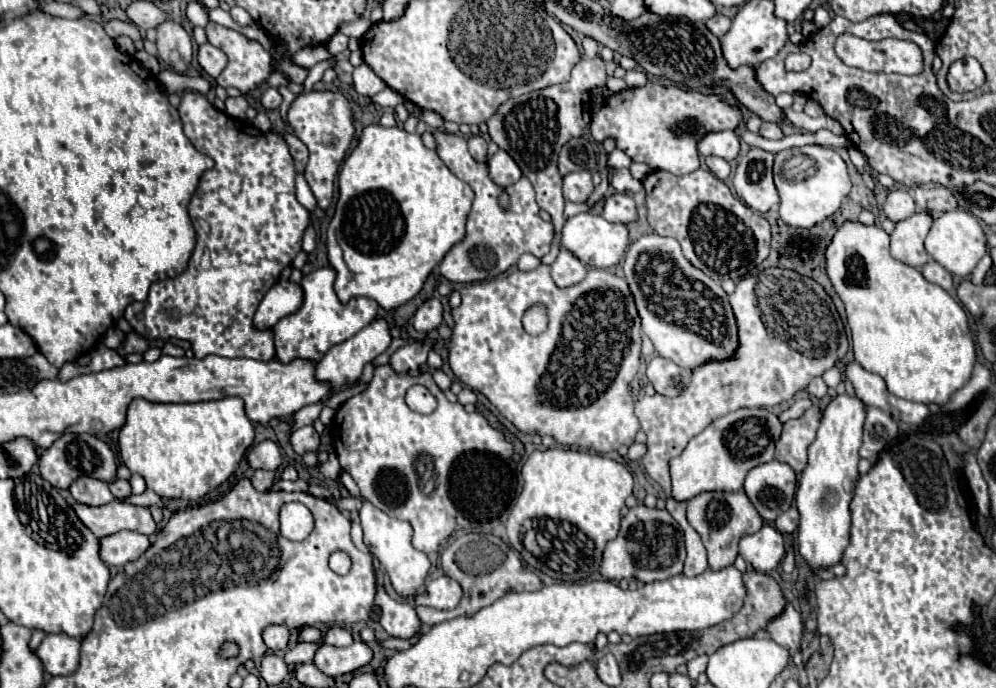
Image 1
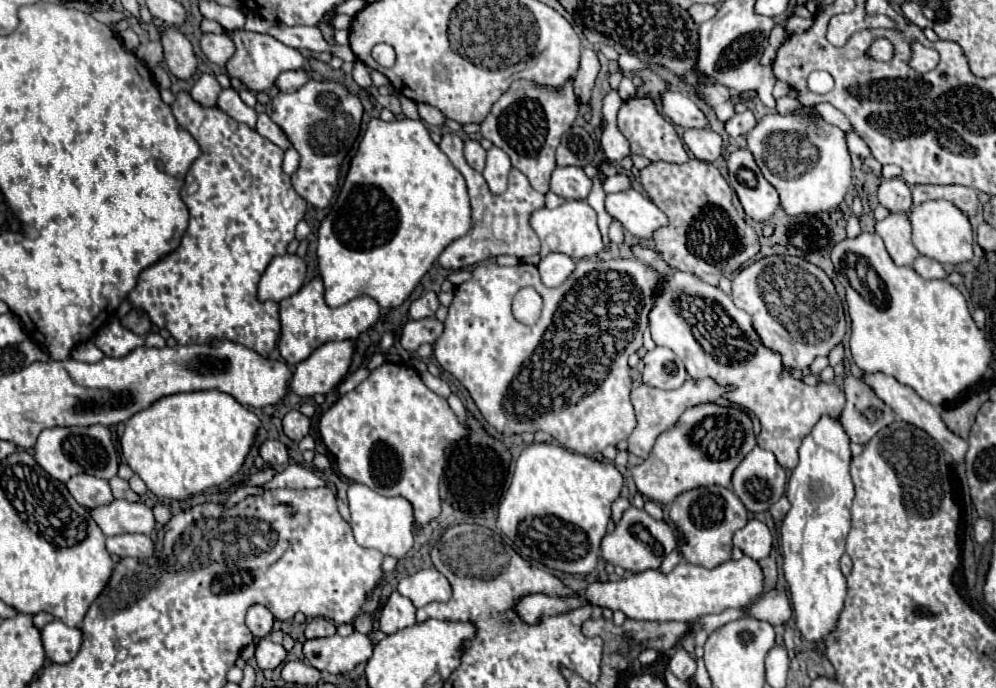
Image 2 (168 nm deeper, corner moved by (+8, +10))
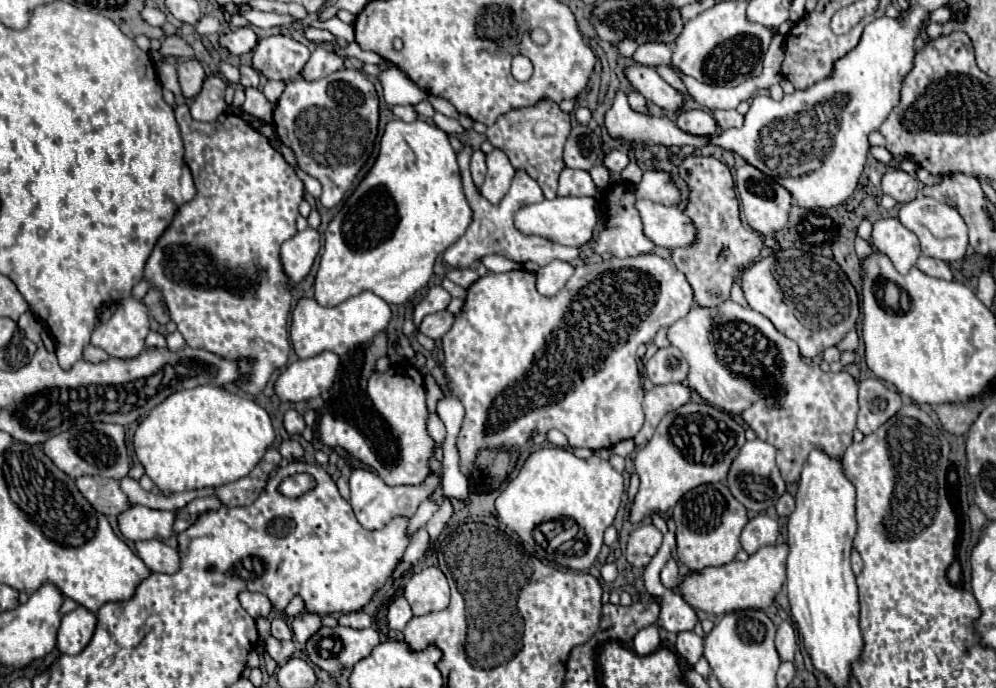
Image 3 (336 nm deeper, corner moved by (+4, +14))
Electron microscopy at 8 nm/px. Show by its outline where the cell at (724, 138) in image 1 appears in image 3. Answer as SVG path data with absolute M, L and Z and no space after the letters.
M632 66L626 70L628 80L632 82L632 86L650 102L654 102L656 106L668 110L668 112L678 112L682 110L682 106L686 104L686 98L682 92L678 92L676 88L672 88L668 82L662 80L662 76L648 66Z

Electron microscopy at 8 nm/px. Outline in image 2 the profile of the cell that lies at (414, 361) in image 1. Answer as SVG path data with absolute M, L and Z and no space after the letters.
M424 318L424 320L410 320L402 328L400 344L404 350L414 352L420 344L434 344L442 334L444 324L438 318Z

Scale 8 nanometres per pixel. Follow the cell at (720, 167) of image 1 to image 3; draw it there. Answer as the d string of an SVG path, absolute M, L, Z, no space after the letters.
M704 110L680 112L676 124L684 132L694 132L694 136L714 136L718 132L716 120L710 116L710 112L704 112Z

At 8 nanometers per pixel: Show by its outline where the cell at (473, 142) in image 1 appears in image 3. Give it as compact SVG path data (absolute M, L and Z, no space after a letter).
M474 150L472 154L472 162L470 162L470 170L472 170L472 178L474 184L480 188L486 176L486 154L482 150Z

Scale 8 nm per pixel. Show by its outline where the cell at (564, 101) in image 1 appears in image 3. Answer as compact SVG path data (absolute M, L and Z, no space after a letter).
M538 100L538 104L532 104L530 108L516 108L506 112L506 116L500 116L492 126L488 126L486 136L494 148L506 152L516 170L528 172L540 184L548 200L556 198L558 176L564 168L562 148L570 136L570 114L562 112L554 100Z

